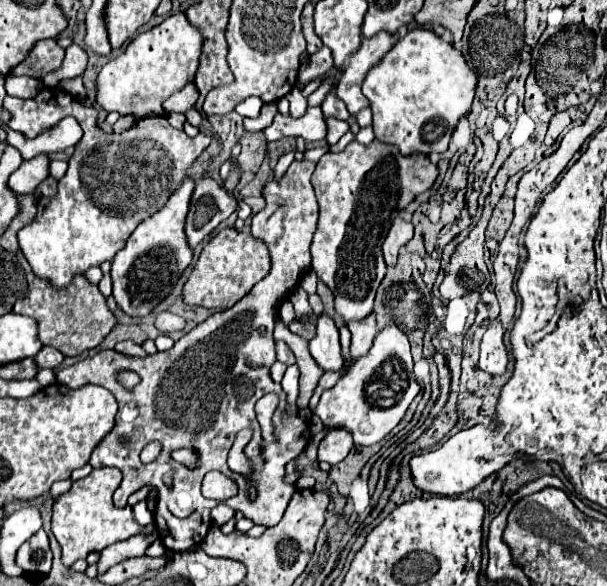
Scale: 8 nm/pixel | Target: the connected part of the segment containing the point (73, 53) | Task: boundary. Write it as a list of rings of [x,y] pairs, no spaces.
[[[73,43],[73,45],[67,47],[67,55],[65,55],[63,65],[47,75],[47,85],[55,87],[63,79],[79,77],[85,71],[85,67],[87,67],[87,53],[85,53],[83,47],[79,47],[79,45]]]

